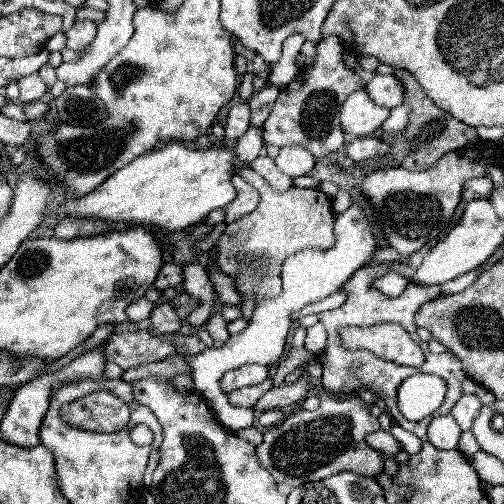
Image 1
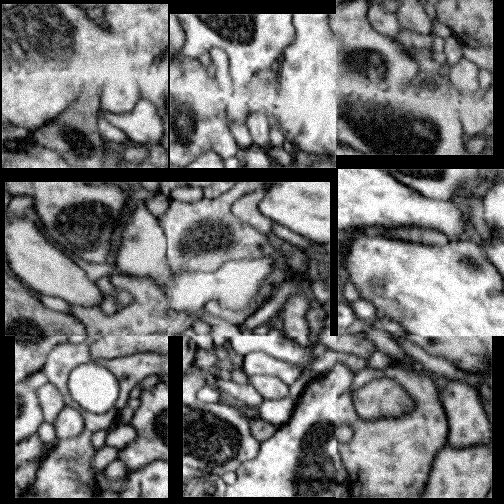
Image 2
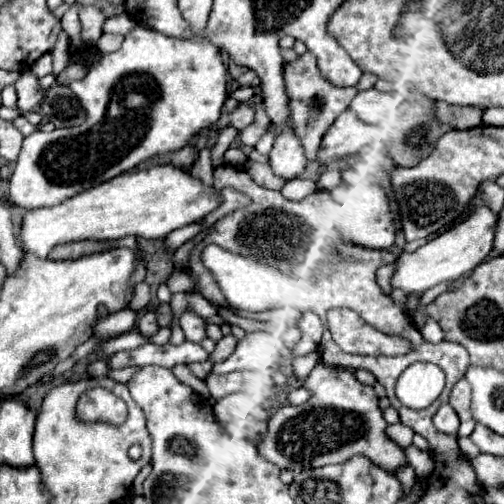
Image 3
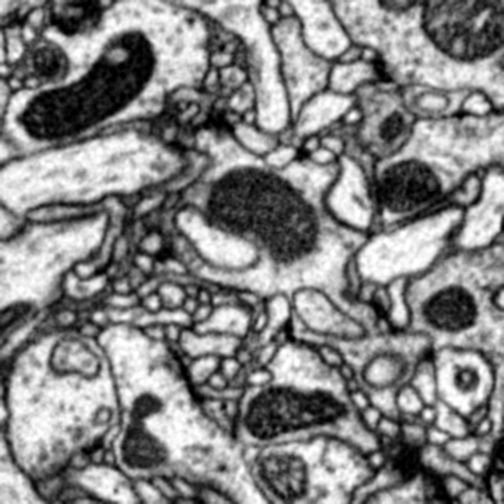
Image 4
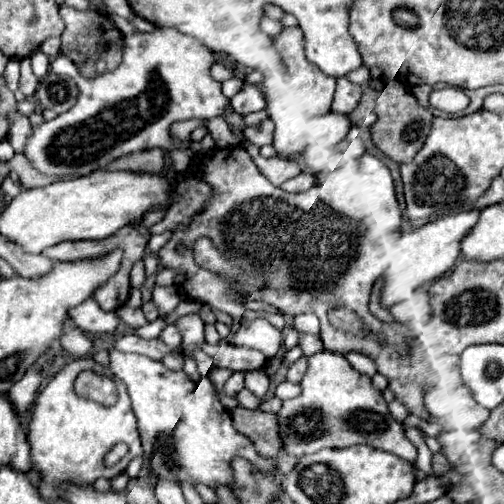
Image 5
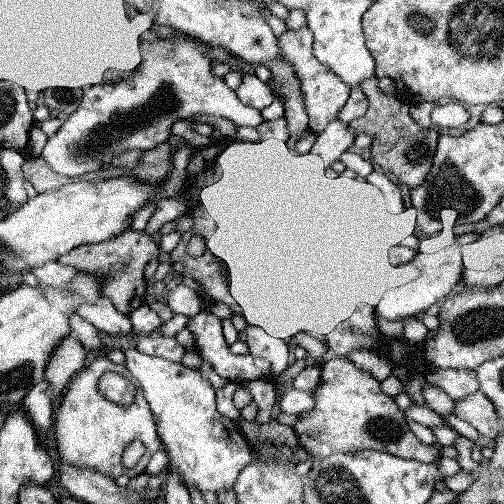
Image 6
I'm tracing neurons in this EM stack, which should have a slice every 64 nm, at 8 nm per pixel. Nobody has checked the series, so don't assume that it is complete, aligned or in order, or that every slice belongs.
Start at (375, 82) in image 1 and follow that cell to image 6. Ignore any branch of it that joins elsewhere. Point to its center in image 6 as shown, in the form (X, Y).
(357, 106)

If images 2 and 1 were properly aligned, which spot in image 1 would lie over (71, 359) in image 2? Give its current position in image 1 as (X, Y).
(440, 366)

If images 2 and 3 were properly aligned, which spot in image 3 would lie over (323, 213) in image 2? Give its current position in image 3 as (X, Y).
(163, 207)

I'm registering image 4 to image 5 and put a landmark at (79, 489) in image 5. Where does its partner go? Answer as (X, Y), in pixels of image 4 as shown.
(55, 457)

